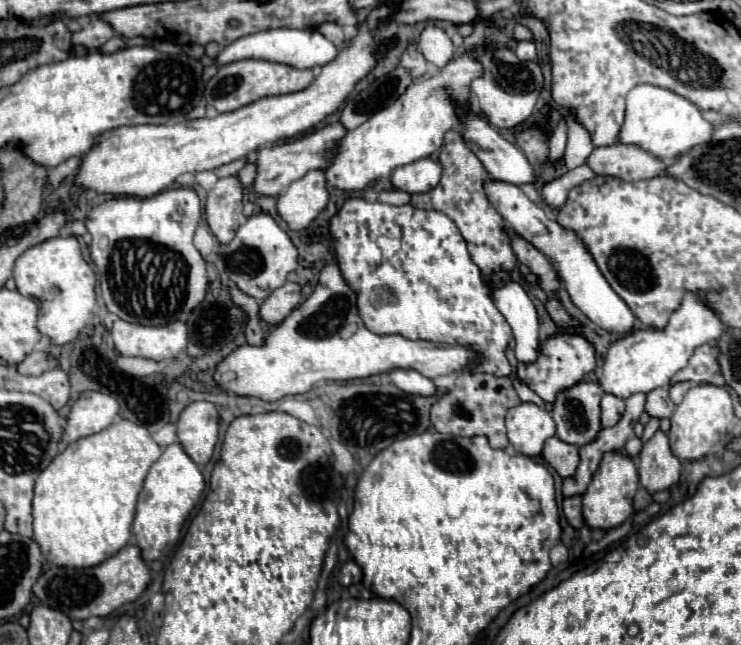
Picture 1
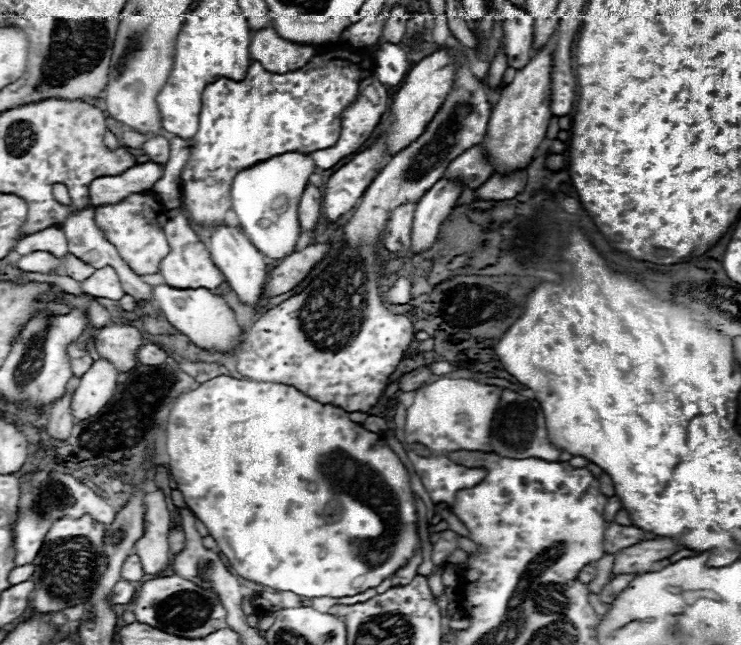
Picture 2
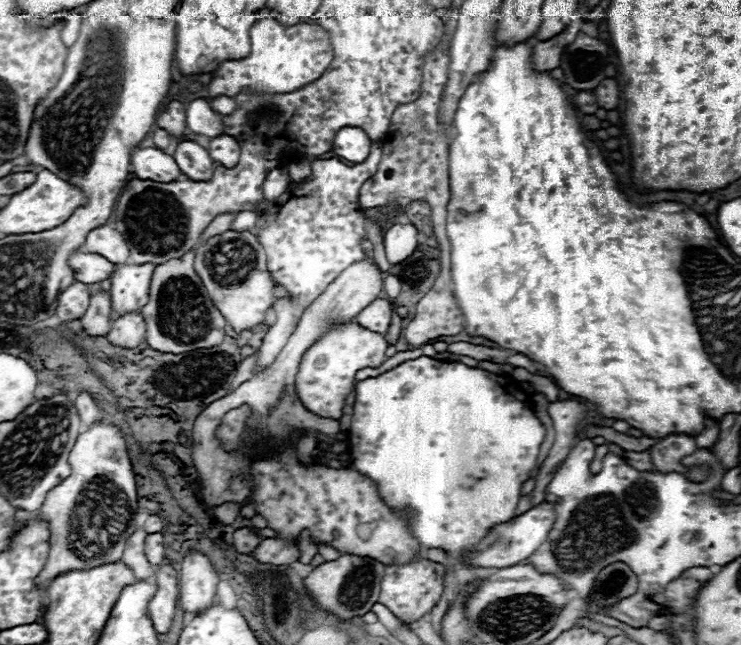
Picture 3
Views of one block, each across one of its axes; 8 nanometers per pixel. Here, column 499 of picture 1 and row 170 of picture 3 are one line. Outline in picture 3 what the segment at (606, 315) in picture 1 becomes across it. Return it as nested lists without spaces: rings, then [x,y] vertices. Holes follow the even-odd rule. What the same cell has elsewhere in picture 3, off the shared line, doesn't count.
[[[192,140],[178,142],[174,160],[178,168],[182,168],[182,174],[186,174],[192,180],[208,180],[212,176],[212,170],[216,168],[210,154]]]

